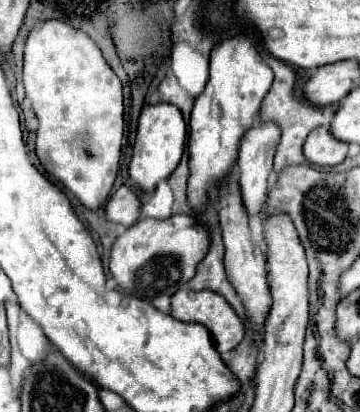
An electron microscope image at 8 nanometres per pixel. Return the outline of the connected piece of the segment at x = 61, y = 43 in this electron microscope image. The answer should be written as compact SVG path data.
M47 20L41 28L29 32L29 38L25 42L23 84L39 120L35 152L41 166L69 192L73 192L85 208L97 212L111 194L121 158L123 94L117 74L109 68L109 64L101 56L101 50L87 34L61 24L59 20Z

